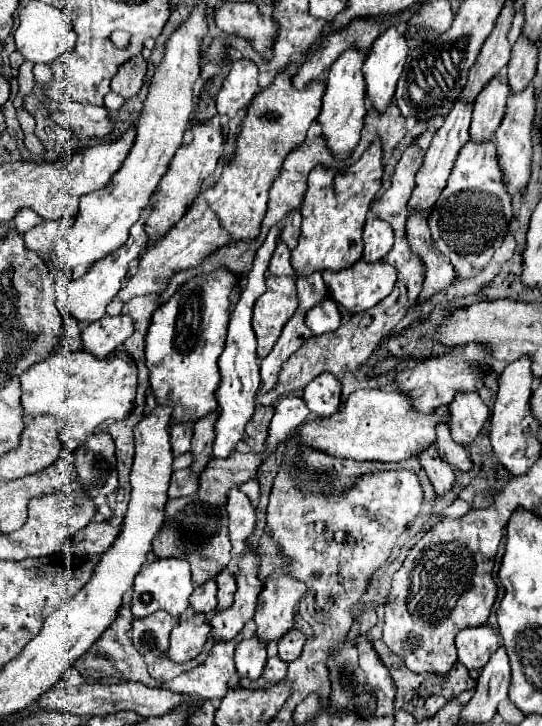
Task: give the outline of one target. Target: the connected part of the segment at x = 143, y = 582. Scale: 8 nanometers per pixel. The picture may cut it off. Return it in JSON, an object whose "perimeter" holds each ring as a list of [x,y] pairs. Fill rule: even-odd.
{"perimeter":[[[167,558],[167,560],[153,560],[143,566],[143,570],[137,574],[133,584],[133,598],[131,598],[131,612],[135,618],[147,618],[149,614],[157,610],[165,610],[167,614],[181,616],[189,608],[189,596],[193,592],[191,582],[191,570],[187,562],[179,558]]]}

